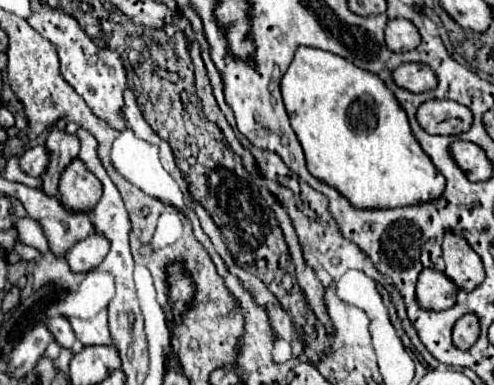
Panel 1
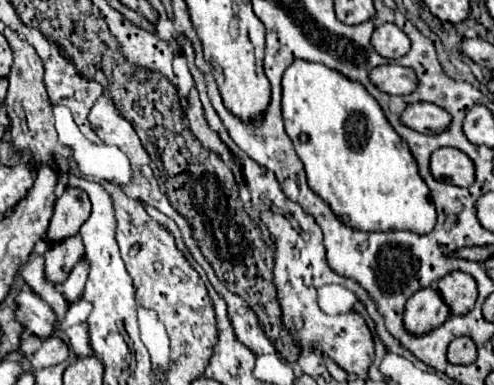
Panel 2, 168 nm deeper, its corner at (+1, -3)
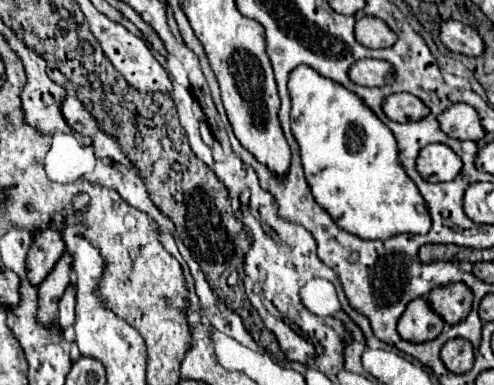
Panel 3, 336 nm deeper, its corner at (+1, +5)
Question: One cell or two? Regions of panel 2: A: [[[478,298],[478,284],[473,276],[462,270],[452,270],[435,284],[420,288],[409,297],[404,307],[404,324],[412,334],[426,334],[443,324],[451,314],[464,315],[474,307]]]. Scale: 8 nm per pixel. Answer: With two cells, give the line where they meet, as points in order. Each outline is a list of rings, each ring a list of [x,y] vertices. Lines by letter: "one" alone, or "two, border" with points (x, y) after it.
A: two, border (434, 285), (442, 299), (452, 313)

